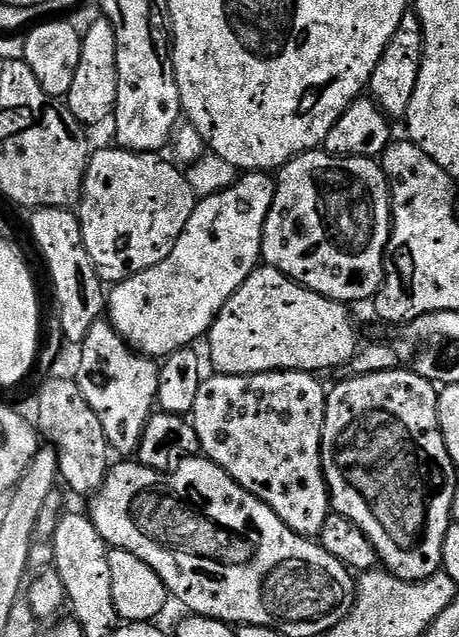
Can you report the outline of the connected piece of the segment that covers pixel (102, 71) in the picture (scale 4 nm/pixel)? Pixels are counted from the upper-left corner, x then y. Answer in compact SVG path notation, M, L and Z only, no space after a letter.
M104 16L97 17L95 23L81 37L81 64L73 75L73 88L69 88L65 99L68 110L77 116L82 126L94 128L110 119L115 112L118 94L117 36L113 24Z

